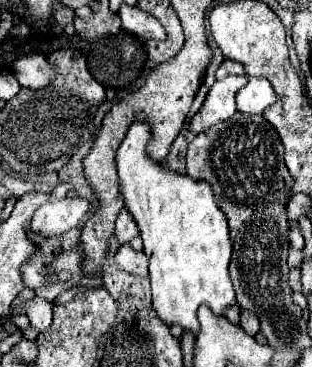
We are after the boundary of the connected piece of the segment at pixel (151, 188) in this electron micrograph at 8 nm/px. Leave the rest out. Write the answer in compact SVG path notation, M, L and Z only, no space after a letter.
M148 123L130 125L126 139L116 151L120 191L128 211L140 227L144 253L150 259L152 309L166 325L180 325L196 337L200 331L196 311L202 303L208 303L218 317L222 317L228 307L236 305L236 293L228 273L232 257L228 219L218 209L206 181L194 181L192 177L172 173L164 165L152 161L146 155L148 139Z

